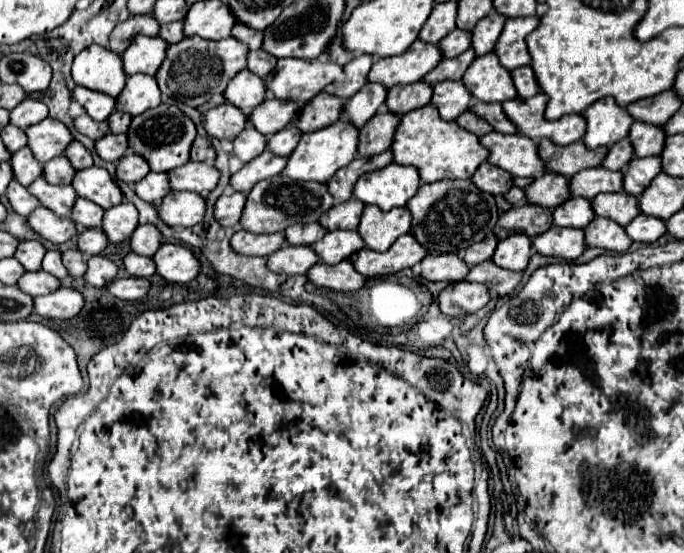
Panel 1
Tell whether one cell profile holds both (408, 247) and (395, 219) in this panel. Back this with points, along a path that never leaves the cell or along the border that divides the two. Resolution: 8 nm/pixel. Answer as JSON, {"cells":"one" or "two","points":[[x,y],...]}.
{"cells":"two","points":[[364,246],[376,252],[387,251],[387,249],[390,249],[391,245],[399,237],[402,237],[403,235],[410,233]]}

